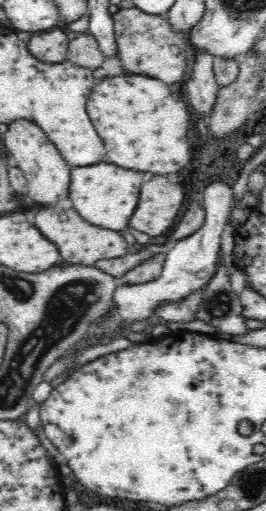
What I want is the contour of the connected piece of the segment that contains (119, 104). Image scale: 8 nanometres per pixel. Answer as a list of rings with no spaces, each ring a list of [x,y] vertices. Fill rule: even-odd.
[[[126,75],[104,78],[90,94],[88,114],[106,144],[110,162],[122,168],[170,174],[180,172],[190,162],[190,116],[186,106],[156,78]]]

